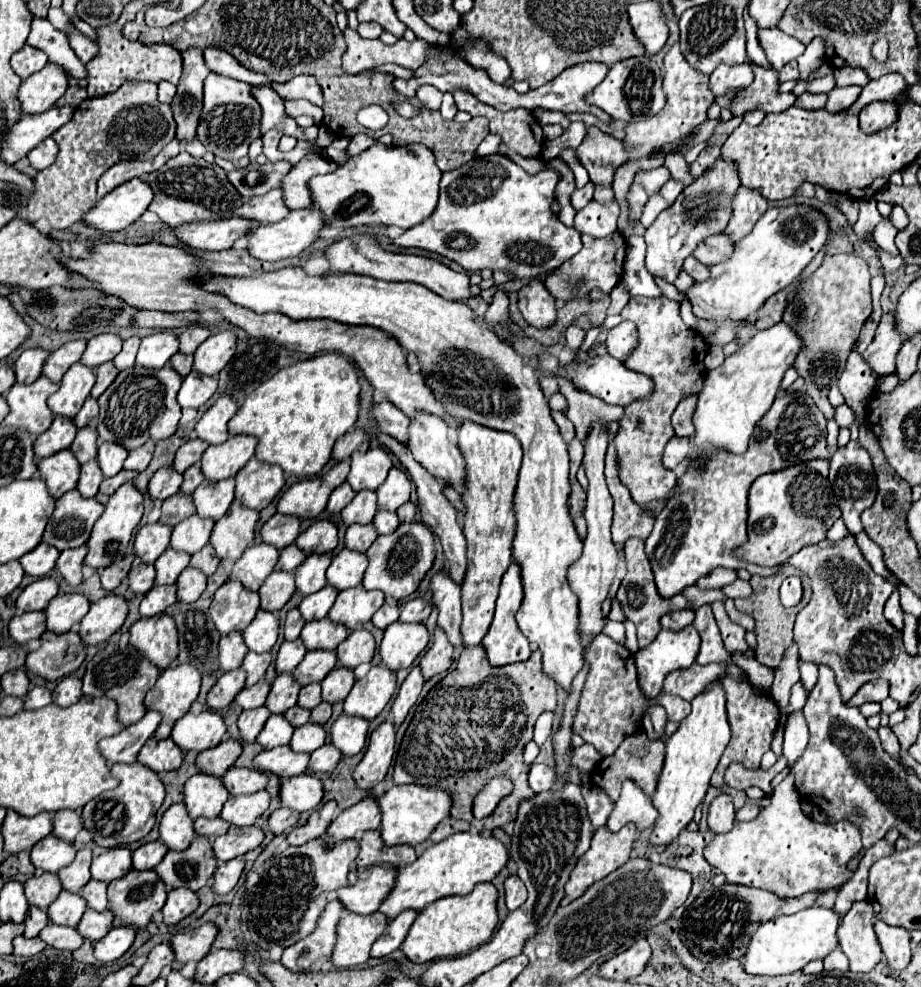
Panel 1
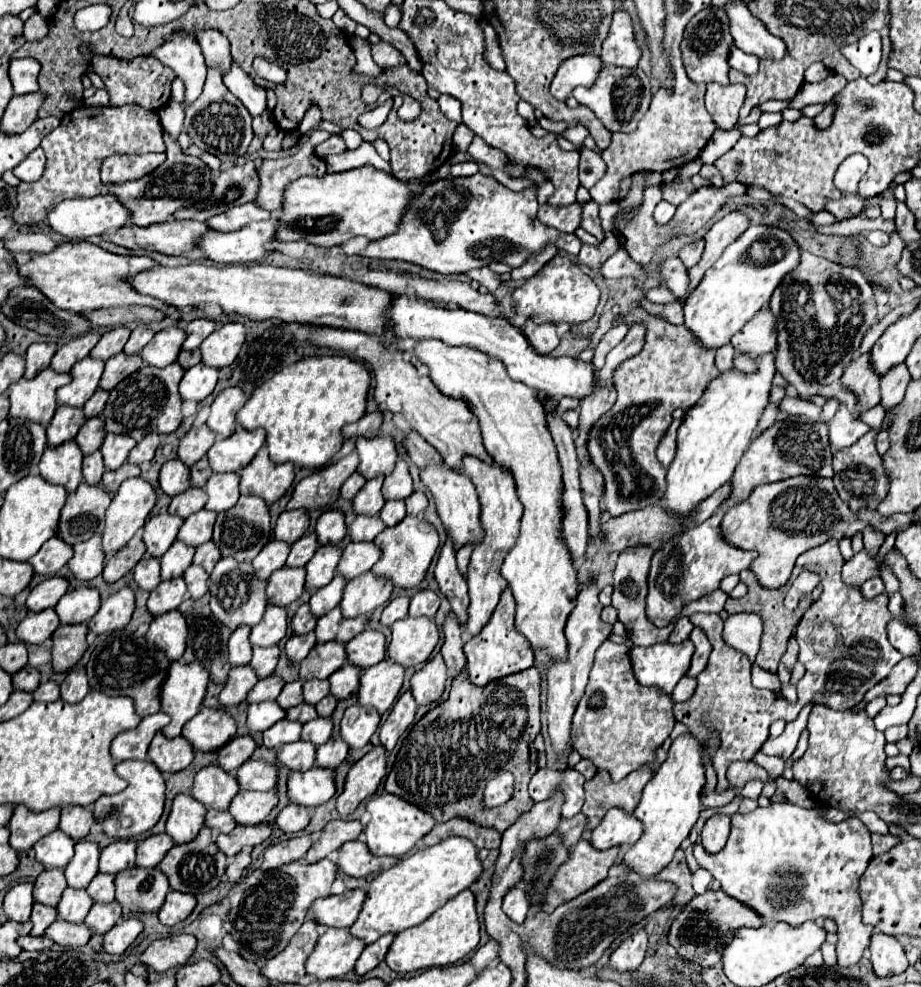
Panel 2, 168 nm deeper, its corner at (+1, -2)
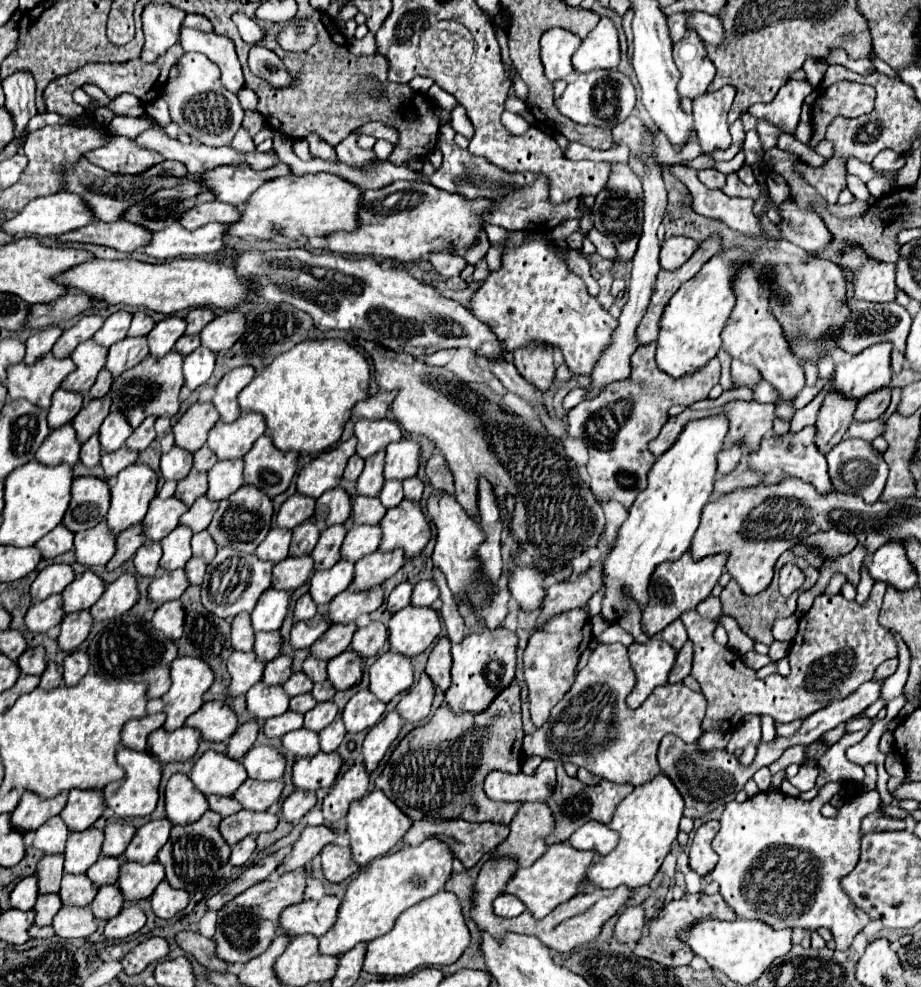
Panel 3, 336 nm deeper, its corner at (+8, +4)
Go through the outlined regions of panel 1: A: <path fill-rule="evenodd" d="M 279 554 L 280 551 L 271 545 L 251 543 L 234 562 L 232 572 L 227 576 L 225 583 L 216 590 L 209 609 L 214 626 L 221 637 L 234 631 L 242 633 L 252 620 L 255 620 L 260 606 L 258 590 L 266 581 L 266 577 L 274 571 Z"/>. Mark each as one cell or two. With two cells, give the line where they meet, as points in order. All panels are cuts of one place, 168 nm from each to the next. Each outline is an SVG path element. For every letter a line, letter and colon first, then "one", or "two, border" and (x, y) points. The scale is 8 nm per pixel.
A: two, border (227, 579), (238, 580), (246, 590), (257, 593)

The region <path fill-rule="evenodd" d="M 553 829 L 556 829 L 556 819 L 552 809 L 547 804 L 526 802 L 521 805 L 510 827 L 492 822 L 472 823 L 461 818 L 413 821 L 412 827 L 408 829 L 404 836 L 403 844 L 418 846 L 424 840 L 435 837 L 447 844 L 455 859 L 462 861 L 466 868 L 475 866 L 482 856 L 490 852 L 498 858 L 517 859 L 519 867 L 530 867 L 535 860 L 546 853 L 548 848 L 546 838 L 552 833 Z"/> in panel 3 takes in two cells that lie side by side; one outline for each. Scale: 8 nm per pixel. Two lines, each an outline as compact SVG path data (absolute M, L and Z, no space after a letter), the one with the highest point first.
M526 802L510 824L508 839L497 845L494 856L515 858L519 867L530 867L546 853L546 838L553 829L556 829L556 819L552 809L547 804Z
M461 818L433 821L420 820L413 821L412 827L408 829L404 836L403 844L418 846L430 837L438 838L452 850L455 859L462 861L464 867L471 868L485 854L494 853L497 845L500 845L501 841L508 839L508 836L509 826L492 822L472 823Z

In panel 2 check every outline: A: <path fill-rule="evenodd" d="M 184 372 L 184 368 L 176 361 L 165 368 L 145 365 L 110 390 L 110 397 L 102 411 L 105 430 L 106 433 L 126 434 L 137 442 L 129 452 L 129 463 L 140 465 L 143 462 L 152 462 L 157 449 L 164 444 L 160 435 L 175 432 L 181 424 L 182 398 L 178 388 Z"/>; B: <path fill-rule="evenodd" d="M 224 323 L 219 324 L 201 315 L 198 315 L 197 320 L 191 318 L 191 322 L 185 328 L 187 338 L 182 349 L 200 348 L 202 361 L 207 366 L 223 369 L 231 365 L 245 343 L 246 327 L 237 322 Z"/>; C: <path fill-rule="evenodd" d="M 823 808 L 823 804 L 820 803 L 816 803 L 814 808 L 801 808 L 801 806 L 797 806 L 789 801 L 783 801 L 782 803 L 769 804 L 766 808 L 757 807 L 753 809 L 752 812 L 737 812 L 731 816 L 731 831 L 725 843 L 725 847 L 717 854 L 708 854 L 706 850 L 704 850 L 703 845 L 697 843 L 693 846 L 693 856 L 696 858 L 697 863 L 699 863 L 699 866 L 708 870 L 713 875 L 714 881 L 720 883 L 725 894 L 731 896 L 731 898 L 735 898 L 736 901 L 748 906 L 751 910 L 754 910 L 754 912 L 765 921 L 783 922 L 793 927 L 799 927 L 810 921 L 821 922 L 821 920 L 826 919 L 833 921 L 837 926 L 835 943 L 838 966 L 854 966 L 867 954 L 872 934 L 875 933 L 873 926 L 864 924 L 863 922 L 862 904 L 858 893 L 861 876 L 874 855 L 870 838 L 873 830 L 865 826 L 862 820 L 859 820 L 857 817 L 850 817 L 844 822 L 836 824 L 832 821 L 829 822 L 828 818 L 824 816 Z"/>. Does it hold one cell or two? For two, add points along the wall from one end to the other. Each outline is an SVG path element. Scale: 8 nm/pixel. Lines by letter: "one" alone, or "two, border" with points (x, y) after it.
A: two, border (160, 434), (152, 431), (137, 442)
B: two, border (219, 324), (199, 345), (200, 347)
C: one

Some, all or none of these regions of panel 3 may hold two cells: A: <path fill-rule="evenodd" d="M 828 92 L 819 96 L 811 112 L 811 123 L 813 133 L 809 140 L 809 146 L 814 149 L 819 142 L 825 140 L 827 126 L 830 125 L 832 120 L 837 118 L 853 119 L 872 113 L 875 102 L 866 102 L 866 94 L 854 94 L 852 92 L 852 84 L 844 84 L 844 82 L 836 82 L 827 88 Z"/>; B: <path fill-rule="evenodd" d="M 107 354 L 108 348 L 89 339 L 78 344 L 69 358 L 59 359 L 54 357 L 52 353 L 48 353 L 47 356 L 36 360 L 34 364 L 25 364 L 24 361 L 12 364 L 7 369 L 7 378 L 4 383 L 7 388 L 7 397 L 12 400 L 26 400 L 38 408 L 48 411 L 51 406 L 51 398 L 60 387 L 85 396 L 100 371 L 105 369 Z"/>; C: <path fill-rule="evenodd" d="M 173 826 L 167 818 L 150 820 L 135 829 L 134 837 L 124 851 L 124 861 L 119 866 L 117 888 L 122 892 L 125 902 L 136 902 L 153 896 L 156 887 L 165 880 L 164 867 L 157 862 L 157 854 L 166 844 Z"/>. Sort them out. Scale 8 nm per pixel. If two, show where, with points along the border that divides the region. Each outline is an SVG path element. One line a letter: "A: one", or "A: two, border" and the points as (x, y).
A: one
B: two, border (69, 356), (75, 367), (61, 382), (61, 386)
C: two, border (124, 860), (136, 861), (142, 864), (156, 861)

